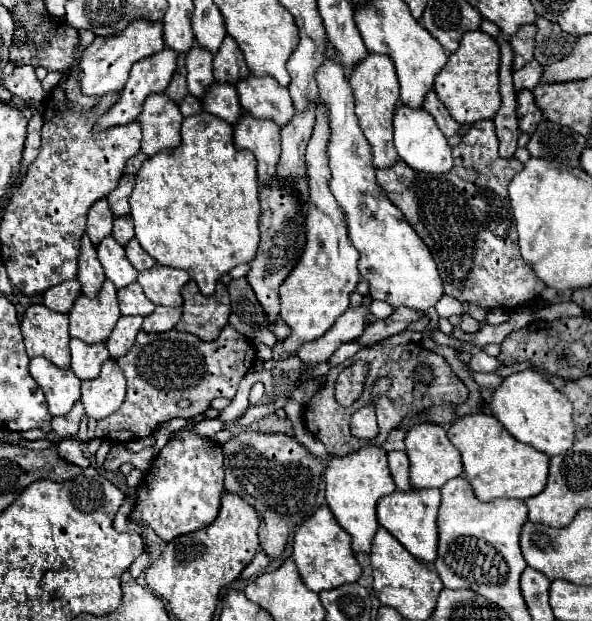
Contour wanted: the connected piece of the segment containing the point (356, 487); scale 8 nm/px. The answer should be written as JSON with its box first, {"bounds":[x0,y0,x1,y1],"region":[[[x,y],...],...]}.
{"bounds":[326,444,396,552],"region":[[[366,444],[358,452],[336,456],[330,460],[326,472],[326,504],[332,508],[336,522],[352,536],[354,552],[370,552],[372,538],[378,530],[376,502],[396,490],[388,470],[388,452],[382,446]]]}

